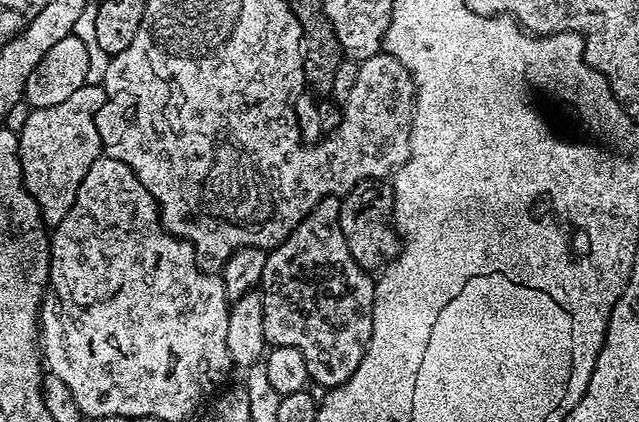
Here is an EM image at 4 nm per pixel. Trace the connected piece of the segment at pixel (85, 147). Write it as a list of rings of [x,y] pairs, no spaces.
[[[85,85],[77,89],[70,97],[63,99],[58,105],[30,110],[29,115],[24,119],[24,124],[18,127],[22,177],[26,189],[40,207],[40,214],[44,216],[45,224],[58,224],[64,220],[66,213],[70,213],[74,205],[74,197],[78,197],[78,185],[82,185],[86,172],[90,170],[90,165],[94,165],[94,161],[101,158],[102,148],[98,137],[96,114],[98,109],[104,107],[105,98],[103,86]]]

